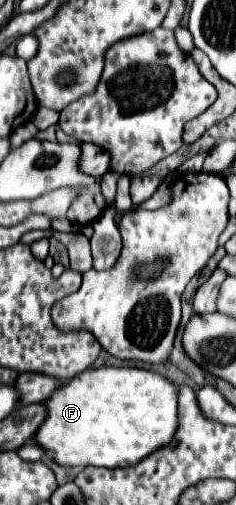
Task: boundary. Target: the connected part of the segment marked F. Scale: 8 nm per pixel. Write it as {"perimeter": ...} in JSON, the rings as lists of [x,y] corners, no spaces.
{"perimeter":[[[100,367],[86,369],[60,387],[48,401],[48,419],[36,433],[36,443],[54,453],[58,465],[94,465],[94,467],[132,467],[144,457],[170,445],[178,429],[178,387],[160,373],[136,367]]]}

